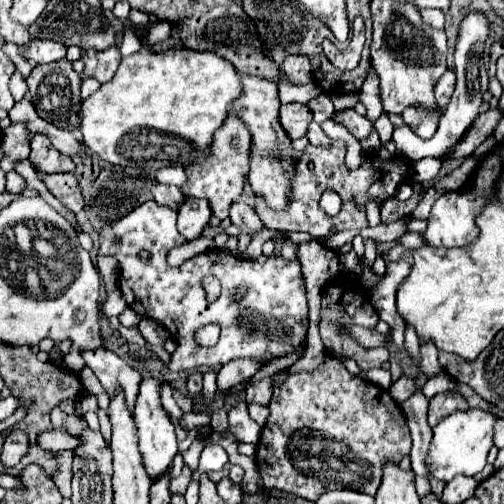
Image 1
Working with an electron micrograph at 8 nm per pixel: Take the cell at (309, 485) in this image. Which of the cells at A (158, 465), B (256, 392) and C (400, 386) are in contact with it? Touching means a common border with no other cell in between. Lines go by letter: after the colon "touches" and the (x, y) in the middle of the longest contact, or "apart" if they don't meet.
A: apart
B: touches (270, 396)
C: touches (393, 398)

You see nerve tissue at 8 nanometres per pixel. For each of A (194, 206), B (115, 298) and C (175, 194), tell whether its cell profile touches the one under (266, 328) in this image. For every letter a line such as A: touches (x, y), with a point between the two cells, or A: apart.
A: touches (177, 227)
B: touches (123, 297)
C: touches (164, 205)

